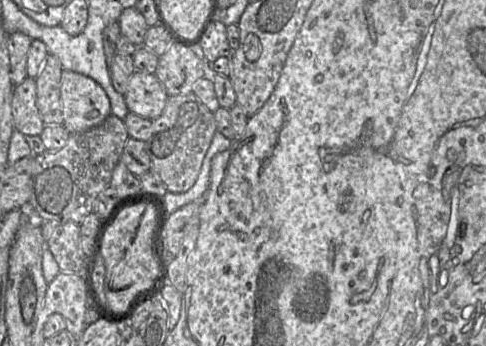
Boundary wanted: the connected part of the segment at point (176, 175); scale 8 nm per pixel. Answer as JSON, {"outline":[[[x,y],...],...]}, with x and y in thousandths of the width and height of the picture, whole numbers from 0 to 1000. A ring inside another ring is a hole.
{"outline":[[[399,269],[348,277],[329,335],[313,347],[311,390],[298,408],[309,465],[307,497],[315,500],[348,555],[387,552],[405,523],[420,454],[444,379],[440,327]]]}

